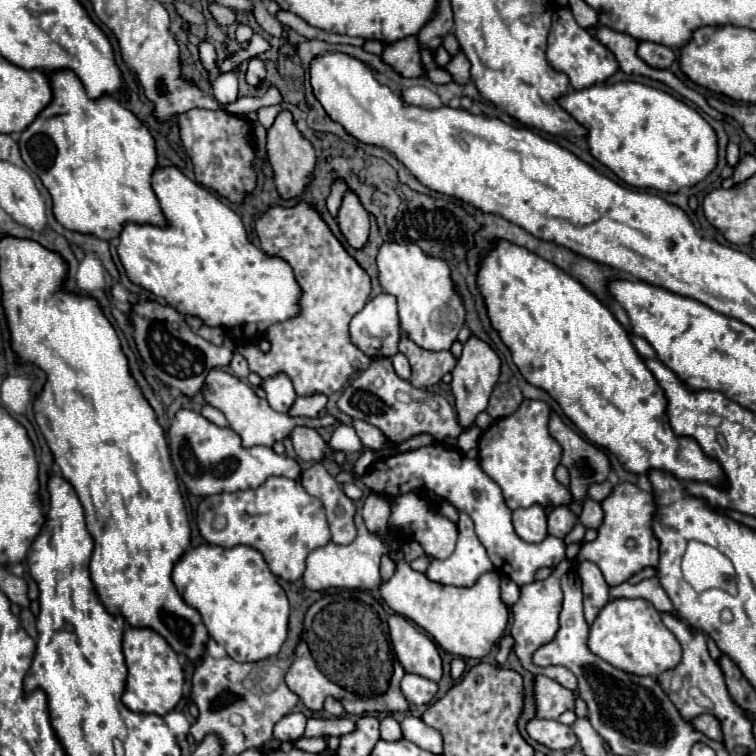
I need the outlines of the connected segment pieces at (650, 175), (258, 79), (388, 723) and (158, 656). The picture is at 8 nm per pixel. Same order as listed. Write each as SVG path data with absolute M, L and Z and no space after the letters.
M617 82L617 84L607 84L607 86L589 86L589 88L583 88L583 90L575 90L575 92L567 92L565 96L561 96L559 100L559 106L563 106L563 110L567 110L581 126L587 128L587 144L589 144L589 152L593 158L597 158L601 164L605 164L611 172L615 172L623 182L627 182L629 186L635 186L635 188L655 188L655 190L661 190L661 192L677 192L679 188L689 188L697 182L701 182L717 164L717 138L715 138L715 132L713 128L693 110L689 108L687 104L679 102L677 98L673 98L671 94L663 92L663 90L657 90L657 88L651 88L651 86L645 86L645 84L639 84L639 82Z
M257 58L249 60L249 70L247 70L247 82L249 82L249 86L257 88L263 80L265 80L265 64L261 60L257 60Z
M387 716L380 721L380 736L385 742L395 742L399 738L403 738L401 734L401 726L397 720L393 720L391 716Z
M127 628L123 634L123 654L127 662L127 680L121 698L123 704L133 712L147 712L157 716L171 712L181 700L185 680L179 658L167 640L151 628Z

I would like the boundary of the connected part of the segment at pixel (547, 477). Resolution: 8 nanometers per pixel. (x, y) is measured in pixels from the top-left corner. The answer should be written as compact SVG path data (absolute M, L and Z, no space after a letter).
M523 400L515 414L493 422L479 440L479 464L501 486L505 502L511 510L527 508L533 504L567 506L579 516L581 506L575 504L569 490L557 482L555 468L561 460L561 446L549 434L551 410L541 400Z

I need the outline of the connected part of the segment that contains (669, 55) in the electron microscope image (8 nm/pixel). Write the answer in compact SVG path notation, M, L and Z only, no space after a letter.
M639 42L637 54L641 60L645 60L651 68L657 68L657 70L671 68L671 64L675 60L675 54L671 48L655 44L655 42Z

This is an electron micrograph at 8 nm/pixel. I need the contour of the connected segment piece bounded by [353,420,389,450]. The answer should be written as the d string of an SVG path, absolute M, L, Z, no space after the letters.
M353 420L353 428L357 432L357 436L361 438L361 442L371 448L371 450L377 450L377 448L383 448L387 442L387 438L383 436L383 432L375 426L371 426L369 422L363 422L363 420Z

